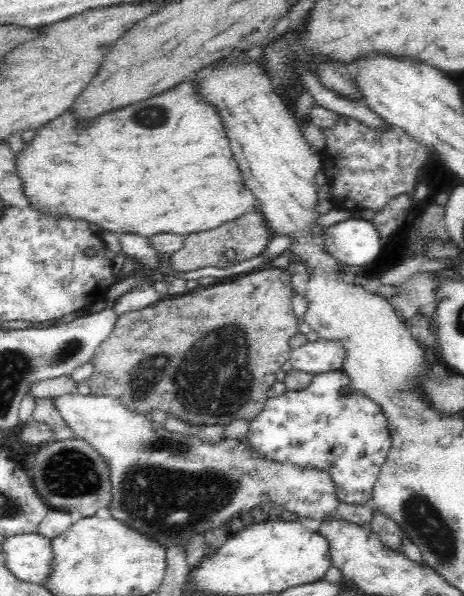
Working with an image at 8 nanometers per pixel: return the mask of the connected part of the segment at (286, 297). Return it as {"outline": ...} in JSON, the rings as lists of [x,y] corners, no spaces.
{"outline":[[[269,268],[244,274],[239,279],[236,278],[228,283],[199,286],[197,289],[182,293],[181,295],[170,296],[160,299],[155,304],[144,309],[135,309],[130,313],[122,314],[114,321],[114,327],[110,335],[97,345],[92,356],[94,373],[89,377],[90,391],[95,396],[115,396],[126,409],[132,412],[149,415],[152,409],[160,409],[166,414],[173,414],[187,425],[198,425],[208,427],[208,425],[222,425],[227,427],[232,421],[246,419],[252,422],[264,409],[268,396],[269,387],[276,381],[275,373],[282,367],[282,364],[289,359],[291,352],[288,341],[298,332],[298,318],[292,313],[292,289],[290,284],[290,274],[282,268]]]}

